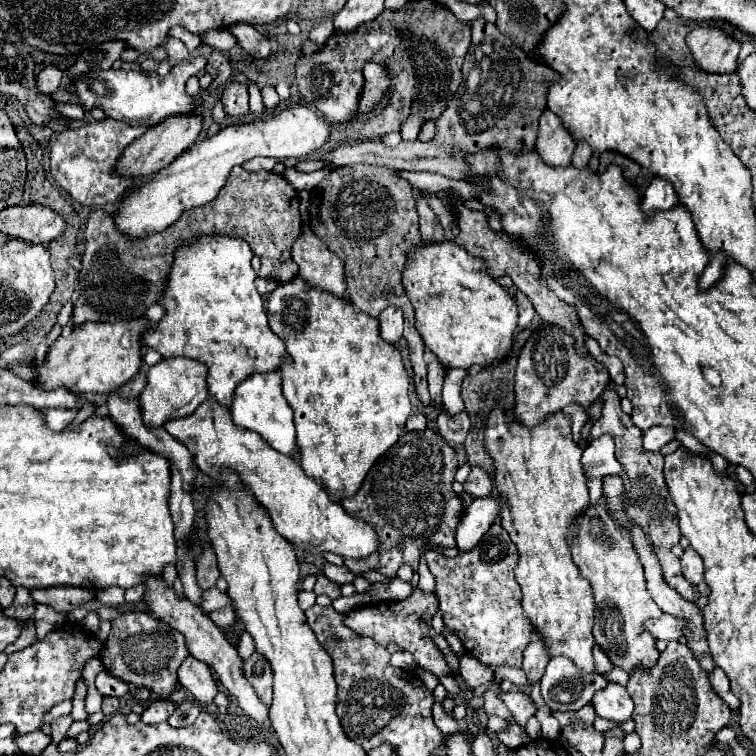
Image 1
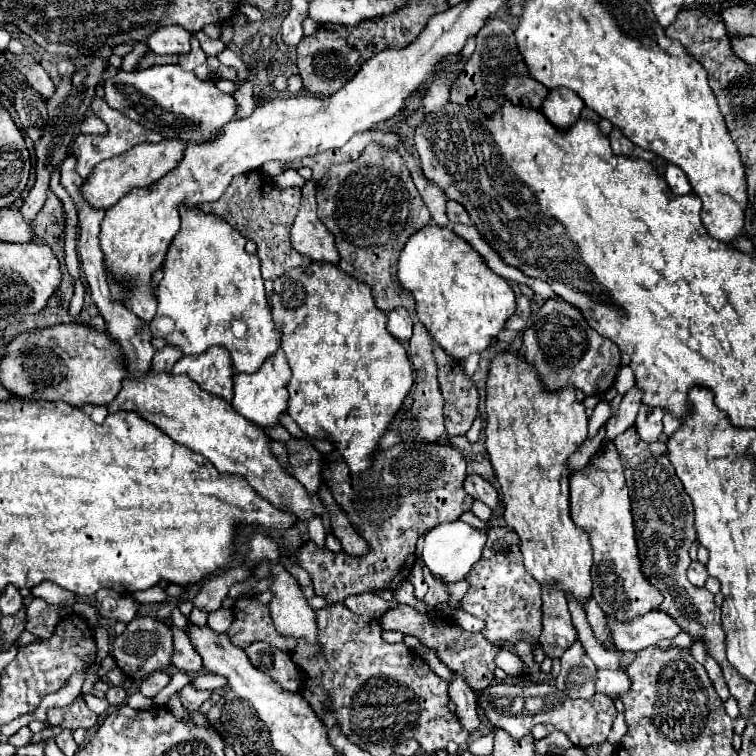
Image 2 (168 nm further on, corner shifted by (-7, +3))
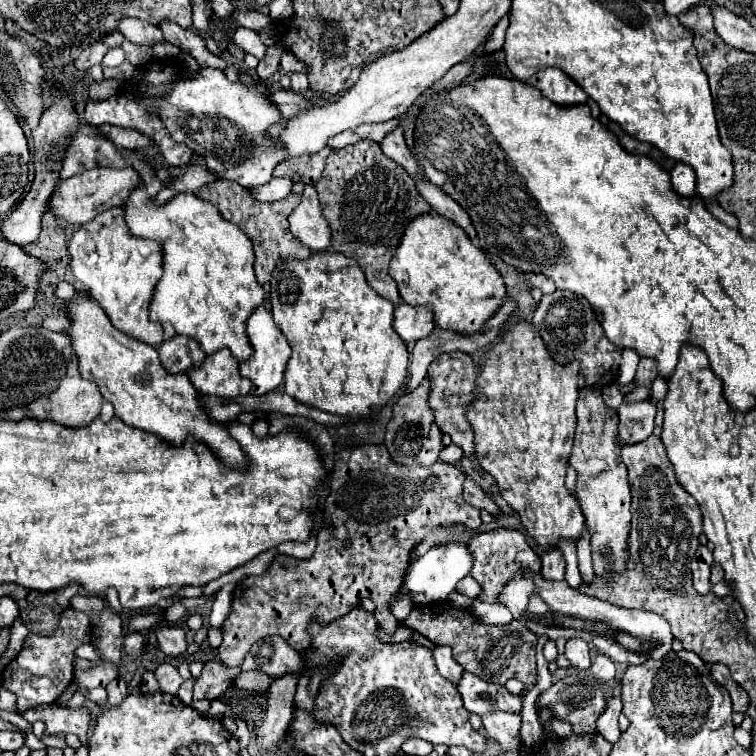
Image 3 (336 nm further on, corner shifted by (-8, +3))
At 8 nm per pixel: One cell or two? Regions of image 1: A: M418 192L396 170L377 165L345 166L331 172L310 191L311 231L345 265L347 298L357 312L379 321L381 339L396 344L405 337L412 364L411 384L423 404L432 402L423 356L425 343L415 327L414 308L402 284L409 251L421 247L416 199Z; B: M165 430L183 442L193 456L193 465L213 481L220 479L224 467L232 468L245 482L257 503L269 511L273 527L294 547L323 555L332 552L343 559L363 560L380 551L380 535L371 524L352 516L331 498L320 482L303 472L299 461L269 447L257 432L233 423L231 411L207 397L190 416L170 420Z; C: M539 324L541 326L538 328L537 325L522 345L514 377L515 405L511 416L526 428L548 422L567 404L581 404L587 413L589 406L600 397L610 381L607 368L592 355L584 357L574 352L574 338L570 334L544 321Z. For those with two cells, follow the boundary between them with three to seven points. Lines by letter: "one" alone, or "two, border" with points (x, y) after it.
A: two, border (378, 318), (378, 315), (388, 305), (397, 306), (403, 312), (404, 336)
B: one
C: one

